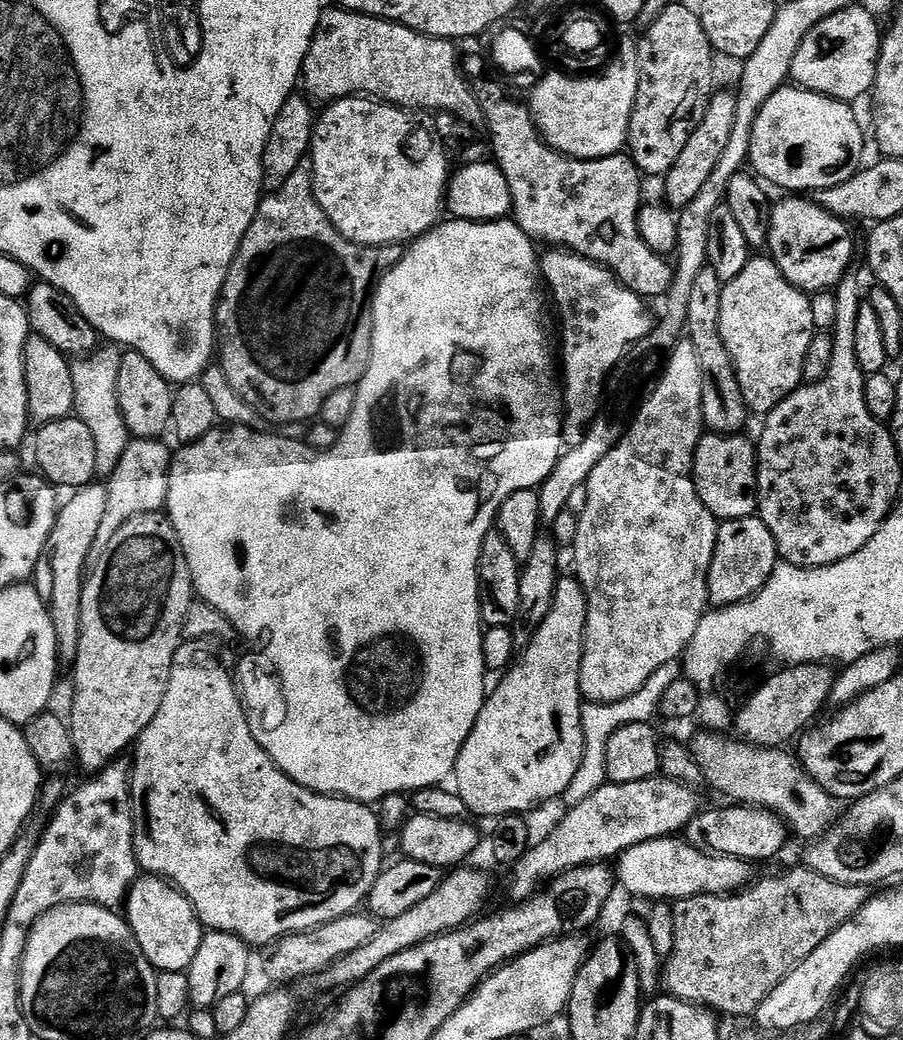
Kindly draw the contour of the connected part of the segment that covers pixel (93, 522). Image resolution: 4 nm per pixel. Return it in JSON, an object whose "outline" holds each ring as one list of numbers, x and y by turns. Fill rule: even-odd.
{"outline":[[89,482,75,489,68,504,61,503,56,513,56,521,42,554,36,562,34,587,44,597,48,613,54,622,57,633,75,633,80,618,80,586,84,583,84,570,88,551,105,519,108,508,108,489,103,483]]}

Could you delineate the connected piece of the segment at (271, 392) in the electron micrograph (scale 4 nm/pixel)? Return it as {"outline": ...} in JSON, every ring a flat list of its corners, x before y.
{"outline":[[298,167,290,175,279,181,280,189,263,197,251,224,240,237,240,244,232,256,232,263,224,274,224,284,220,288,220,298,216,302,216,335,218,337,218,366,226,374,230,386,238,390,240,397,259,412,265,421,268,420,308,420,319,413,332,379,343,370,352,356,352,335,356,332,356,323,360,315,365,315,366,305,370,300,370,289,377,279,376,267,380,264,380,256,375,247,350,242,326,218,322,206,318,206,316,195,312,192,311,175,303,167]]}

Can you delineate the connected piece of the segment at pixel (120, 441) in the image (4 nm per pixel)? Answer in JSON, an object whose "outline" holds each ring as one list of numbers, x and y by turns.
{"outline":[[92,354,87,358,80,358,72,364,72,378,74,380,74,409,75,415,94,434,96,458,101,469,111,470,116,467,116,461,124,453,130,439,126,422,122,418,122,410,118,406,116,393,116,366,117,361,107,360,101,354]]}

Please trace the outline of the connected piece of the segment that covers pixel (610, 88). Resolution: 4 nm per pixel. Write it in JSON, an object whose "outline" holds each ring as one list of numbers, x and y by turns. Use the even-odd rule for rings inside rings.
{"outline":[[624,36,620,40,619,37,614,48,614,55,599,69,601,72,597,76,565,74,560,70,552,70,549,76,544,76,537,82,532,97,526,100,526,107,532,114,537,132,557,152,563,152,566,156,574,156,578,160,593,160,603,156,617,155,627,145,628,119,636,101,640,81,640,65,636,62,637,47,635,39,631,40,630,37]]}

